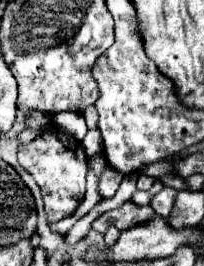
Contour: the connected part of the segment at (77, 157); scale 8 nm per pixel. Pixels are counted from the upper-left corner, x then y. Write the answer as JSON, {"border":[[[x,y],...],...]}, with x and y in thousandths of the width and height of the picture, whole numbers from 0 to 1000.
{"border":[[[142,436],[132,481],[201,489],[201,511],[172,519],[152,541],[93,549],[93,617],[181,677],[221,759],[230,827],[289,835],[338,805],[358,805],[358,789],[377,789],[377,774],[417,737],[426,594],[417,594],[407,549],[368,519],[260,481],[250,436]]]}

